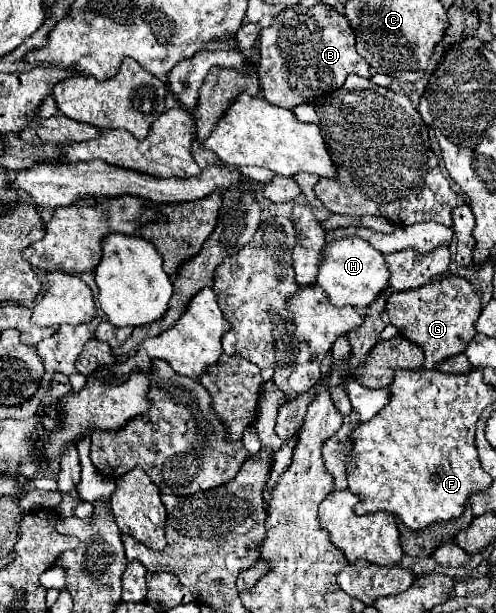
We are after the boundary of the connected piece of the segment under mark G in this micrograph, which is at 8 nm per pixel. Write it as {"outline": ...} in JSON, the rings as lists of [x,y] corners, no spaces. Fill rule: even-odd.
{"outline":[[[454,273],[444,275],[434,283],[428,283],[412,291],[394,291],[392,295],[388,295],[386,301],[386,313],[390,317],[390,323],[398,329],[402,337],[406,337],[412,343],[418,343],[424,349],[426,357],[422,369],[438,369],[436,365],[440,365],[442,361],[454,357],[456,353],[464,353],[468,341],[472,341],[478,333],[474,323],[480,311],[480,293],[474,289],[470,281]]]}

